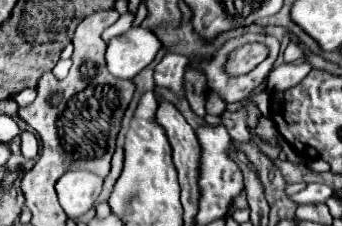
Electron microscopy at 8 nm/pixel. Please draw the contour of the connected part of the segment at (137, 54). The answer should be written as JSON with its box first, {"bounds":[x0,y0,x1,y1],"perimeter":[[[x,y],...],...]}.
{"bounds":[106,26,160,80],"perimeter":[[[140,26],[112,38],[106,48],[106,64],[110,74],[122,80],[132,80],[154,60],[160,46],[158,36]]]}

